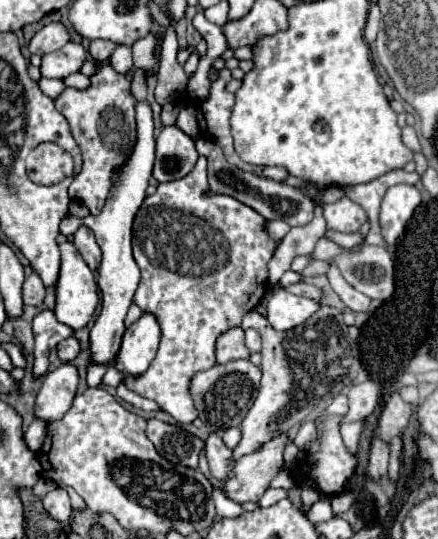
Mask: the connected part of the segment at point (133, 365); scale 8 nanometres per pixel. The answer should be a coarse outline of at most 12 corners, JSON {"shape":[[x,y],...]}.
{"shape":[[145,311],[127,327],[115,367],[143,373],[157,353],[159,321]]}

